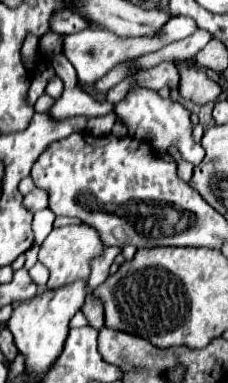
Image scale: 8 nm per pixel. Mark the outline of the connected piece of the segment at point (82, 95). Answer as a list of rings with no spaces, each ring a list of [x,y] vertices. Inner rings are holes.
[[[58,54],[52,58],[56,74],[64,80],[64,94],[56,100],[56,104],[48,110],[48,114],[56,118],[70,118],[70,116],[102,116],[112,112],[112,104],[96,102],[82,86],[78,86],[76,70],[70,66],[66,54]]]

